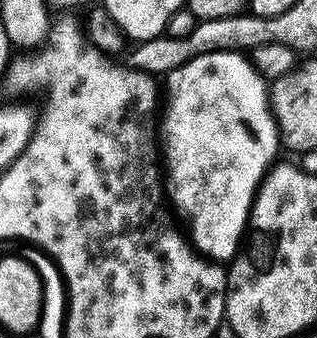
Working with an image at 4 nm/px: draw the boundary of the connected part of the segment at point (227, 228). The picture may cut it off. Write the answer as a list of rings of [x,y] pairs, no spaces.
[[[214,50],[208,54],[201,54],[196,58],[190,58],[184,66],[178,66],[176,70],[172,70],[170,74],[166,75],[165,82],[167,82],[167,90],[165,86],[165,109],[161,114],[161,142],[165,147],[165,182],[169,187],[170,201],[176,211],[179,209],[191,221],[189,238],[195,248],[201,254],[220,264],[230,263],[235,255],[240,253],[241,239],[249,226],[251,202],[255,199],[255,192],[259,189],[259,184],[263,181],[264,174],[267,173],[272,163],[276,161],[275,149],[280,149],[281,146],[279,131],[275,129],[275,119],[272,118],[269,109],[268,83],[263,75],[256,72],[254,66],[242,53],[233,50]]]

